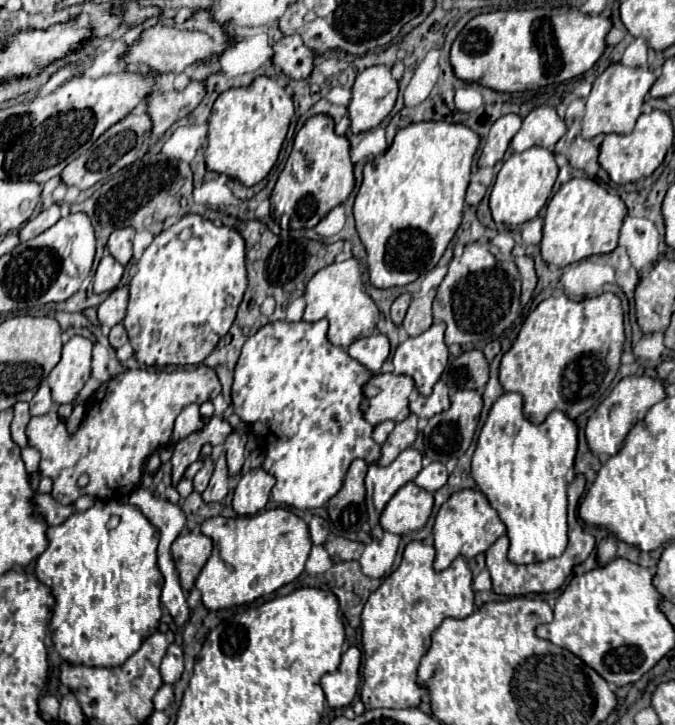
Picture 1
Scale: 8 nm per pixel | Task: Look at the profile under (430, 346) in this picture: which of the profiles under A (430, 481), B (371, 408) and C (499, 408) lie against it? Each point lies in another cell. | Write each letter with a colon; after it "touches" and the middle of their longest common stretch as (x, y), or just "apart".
A: apart
B: touches (409, 377)
C: apart

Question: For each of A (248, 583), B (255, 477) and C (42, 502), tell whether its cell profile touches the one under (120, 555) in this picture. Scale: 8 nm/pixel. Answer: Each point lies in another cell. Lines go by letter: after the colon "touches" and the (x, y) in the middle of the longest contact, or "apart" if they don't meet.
A: apart
B: apart
C: touches (64, 521)

